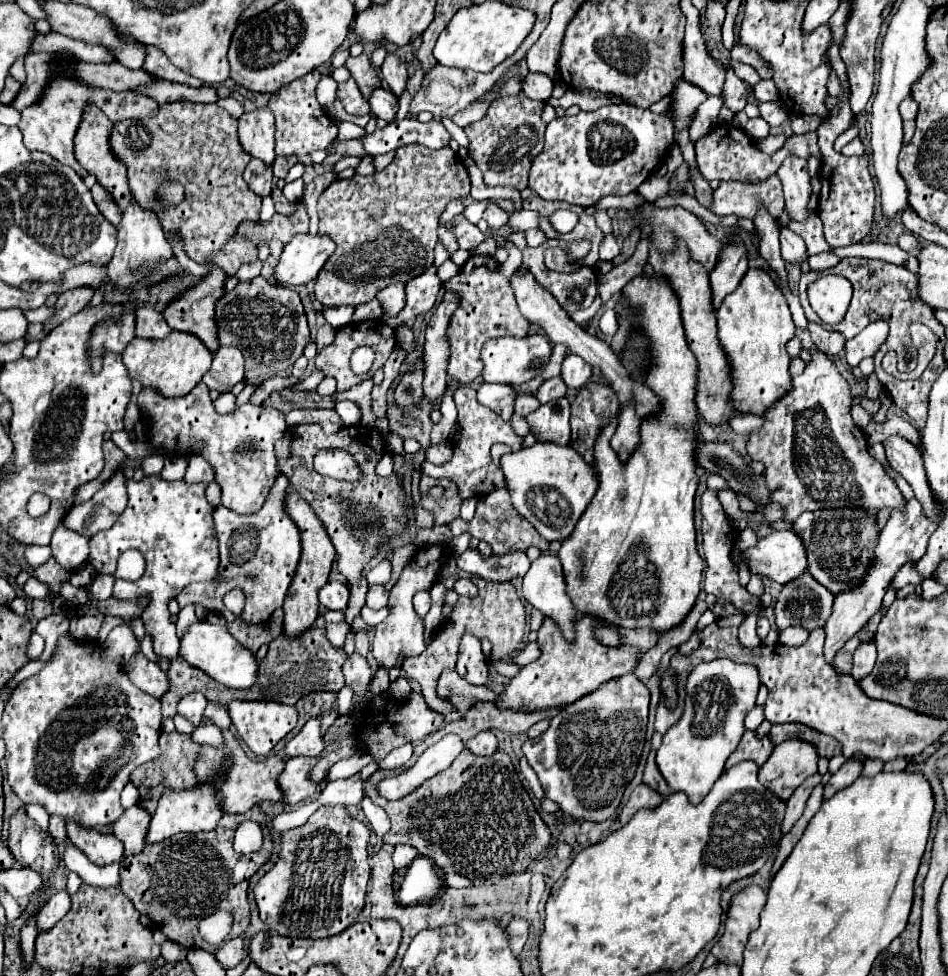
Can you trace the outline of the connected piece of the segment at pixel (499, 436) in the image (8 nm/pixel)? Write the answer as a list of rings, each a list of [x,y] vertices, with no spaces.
[[[459,387],[455,393],[453,393],[453,401],[457,405],[457,411],[459,411],[459,417],[457,417],[457,423],[461,425],[461,435],[459,437],[453,437],[449,439],[451,447],[453,447],[453,457],[443,463],[443,465],[433,465],[429,461],[423,461],[421,465],[421,471],[425,475],[431,475],[431,477],[449,477],[449,479],[455,479],[455,485],[459,487],[459,497],[461,499],[471,499],[475,495],[487,495],[491,493],[493,489],[501,489],[505,487],[505,479],[503,479],[503,473],[501,469],[497,469],[491,461],[491,447],[495,443],[505,443],[513,449],[521,449],[521,437],[517,437],[513,433],[513,427],[509,423],[505,423],[495,411],[483,407],[477,403],[477,397],[475,397],[475,389],[471,387]]]

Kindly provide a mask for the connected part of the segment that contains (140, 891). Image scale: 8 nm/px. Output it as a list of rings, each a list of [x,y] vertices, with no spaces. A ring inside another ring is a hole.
[[[259,805],[243,815],[223,815],[213,831],[179,833],[159,845],[147,845],[139,855],[131,855],[121,863],[121,889],[133,901],[141,915],[151,917],[155,927],[169,939],[187,949],[203,949],[211,953],[211,945],[199,937],[197,923],[217,909],[233,913],[235,923],[229,939],[241,937],[249,927],[247,887],[251,875],[263,867],[273,853],[273,837]],[[257,819],[265,829],[265,843],[259,853],[241,855],[233,851],[233,833],[239,823]]]

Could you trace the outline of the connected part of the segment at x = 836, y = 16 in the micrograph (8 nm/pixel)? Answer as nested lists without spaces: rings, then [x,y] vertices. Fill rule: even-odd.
[[[843,1],[839,5],[839,9],[831,15],[831,19],[827,21],[827,25],[831,25],[833,31],[833,41],[839,45],[839,41],[843,39],[843,21],[847,21],[847,1]]]

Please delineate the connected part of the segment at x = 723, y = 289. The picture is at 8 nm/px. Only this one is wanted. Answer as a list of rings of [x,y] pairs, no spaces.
[[[733,239],[729,245],[723,245],[723,257],[719,257],[717,269],[711,273],[711,303],[717,311],[723,303],[723,299],[733,293],[747,273],[747,251],[745,245],[739,239]]]

